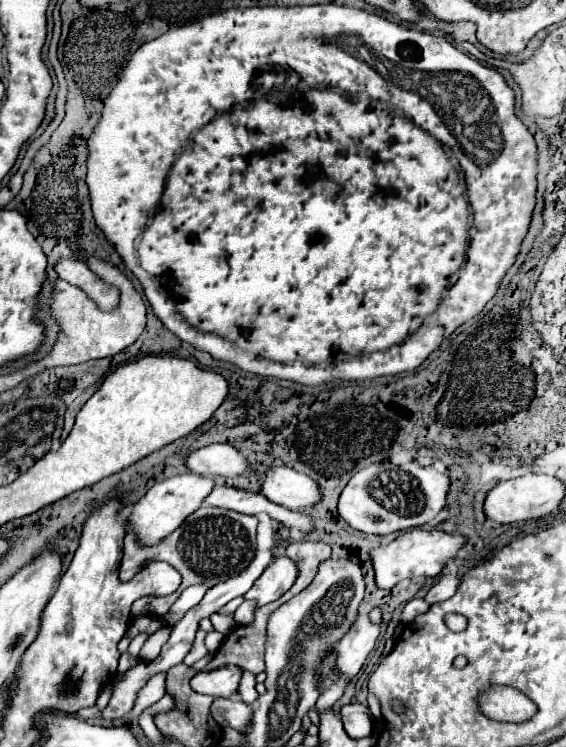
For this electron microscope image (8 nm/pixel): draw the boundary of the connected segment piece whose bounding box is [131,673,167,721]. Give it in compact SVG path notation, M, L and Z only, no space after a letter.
M157 673L153 675L147 685L137 693L137 698L133 709L131 709L131 719L139 719L139 715L157 703L163 695L165 695L165 681L167 681L167 673Z

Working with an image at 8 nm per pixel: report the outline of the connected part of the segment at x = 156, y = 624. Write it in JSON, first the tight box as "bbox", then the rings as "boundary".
{"bbox":[125,617,161,639],"boundary":[[[137,617],[131,621],[125,637],[127,639],[135,639],[137,635],[145,633],[145,635],[153,635],[157,629],[161,627],[161,621],[159,619],[151,619],[151,617]]]}

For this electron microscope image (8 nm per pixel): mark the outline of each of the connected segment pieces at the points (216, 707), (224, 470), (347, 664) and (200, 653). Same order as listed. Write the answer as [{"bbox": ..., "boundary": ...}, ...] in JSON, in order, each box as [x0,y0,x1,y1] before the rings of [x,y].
[{"bbox":[211,699,251,731],"boundary":[[[215,699],[211,705],[211,715],[221,727],[233,727],[243,731],[251,719],[251,705],[241,699]]]},{"bbox":[185,445,247,477],"boundary":[[[207,445],[195,449],[185,459],[185,467],[197,475],[233,477],[247,471],[247,459],[231,445]]]},{"bbox":[337,615,379,677],"boundary":[[[357,615],[351,629],[341,637],[337,645],[341,675],[355,677],[359,673],[367,655],[373,651],[377,637],[379,637],[379,625],[373,623],[369,615]]]},{"bbox":[183,629,208,665],"boundary":[[[198,629],[191,651],[185,656],[183,660],[183,663],[185,665],[193,665],[193,663],[197,662],[208,653],[207,648],[204,644],[204,638],[206,635],[207,633],[205,631]]]}]

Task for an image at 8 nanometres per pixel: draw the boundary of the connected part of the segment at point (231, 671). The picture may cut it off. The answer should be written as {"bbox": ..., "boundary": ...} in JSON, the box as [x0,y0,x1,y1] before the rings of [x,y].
{"bbox":[191,665,241,697],"boundary":[[[235,665],[219,667],[213,671],[201,671],[191,679],[191,689],[211,697],[233,697],[239,685],[241,669]]]}

